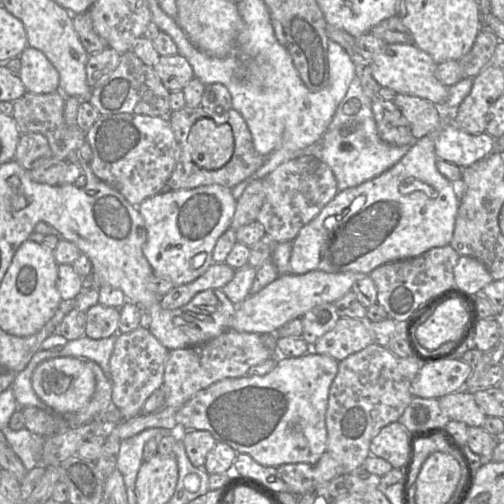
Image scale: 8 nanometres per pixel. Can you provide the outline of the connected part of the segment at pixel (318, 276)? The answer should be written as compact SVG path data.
M320 270L305 274L281 275L257 294L249 295L241 304L237 305L230 328L238 332L275 334L281 326L293 319L301 318L315 306L334 303L352 290L353 284L359 277L366 275L351 271L327 273Z

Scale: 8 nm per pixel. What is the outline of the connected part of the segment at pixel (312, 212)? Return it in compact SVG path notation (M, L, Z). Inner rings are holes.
M317 154L301 155L280 164L263 179L265 199L257 221L276 243L293 241L301 228L309 223L322 208L337 194L337 181L331 168Z

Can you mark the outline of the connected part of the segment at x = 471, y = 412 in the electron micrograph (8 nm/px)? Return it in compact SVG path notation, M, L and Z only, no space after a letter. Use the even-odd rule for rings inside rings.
M469 390L445 395L438 399L441 410L450 420L463 422L468 427L482 427L487 416L481 411Z

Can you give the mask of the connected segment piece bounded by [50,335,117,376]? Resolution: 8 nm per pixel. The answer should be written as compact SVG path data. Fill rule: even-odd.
M86 335L79 339L68 341L65 346L56 346L50 351L58 351L58 356L86 358L96 362L106 375L109 376L110 358L114 349L117 335L103 339L92 339Z

